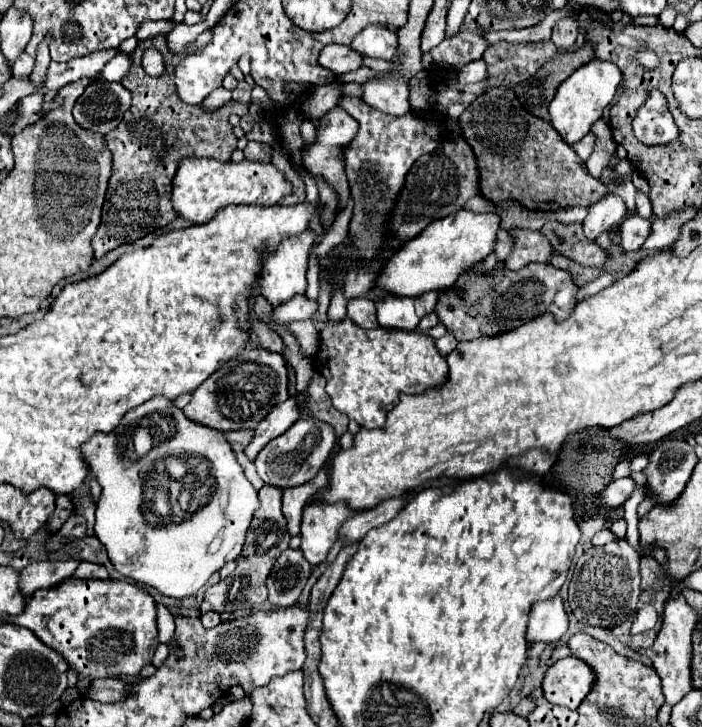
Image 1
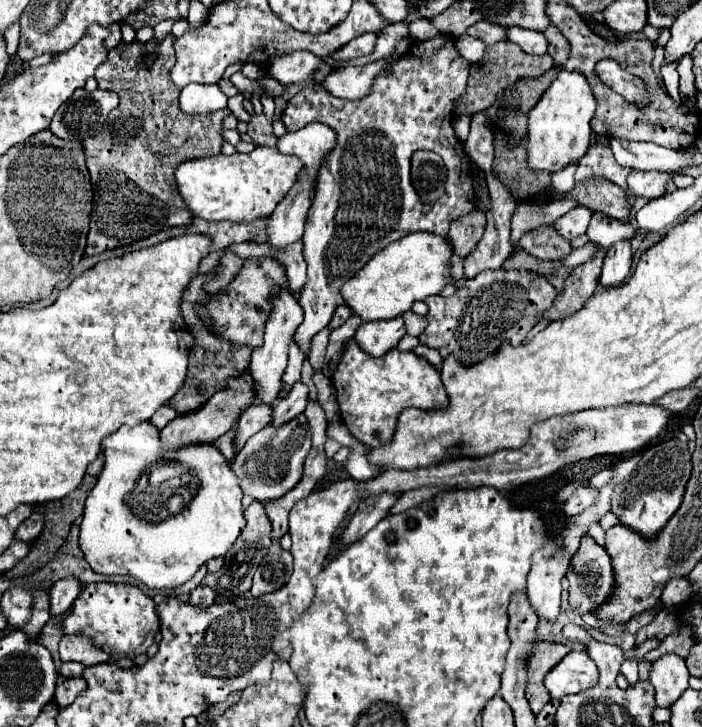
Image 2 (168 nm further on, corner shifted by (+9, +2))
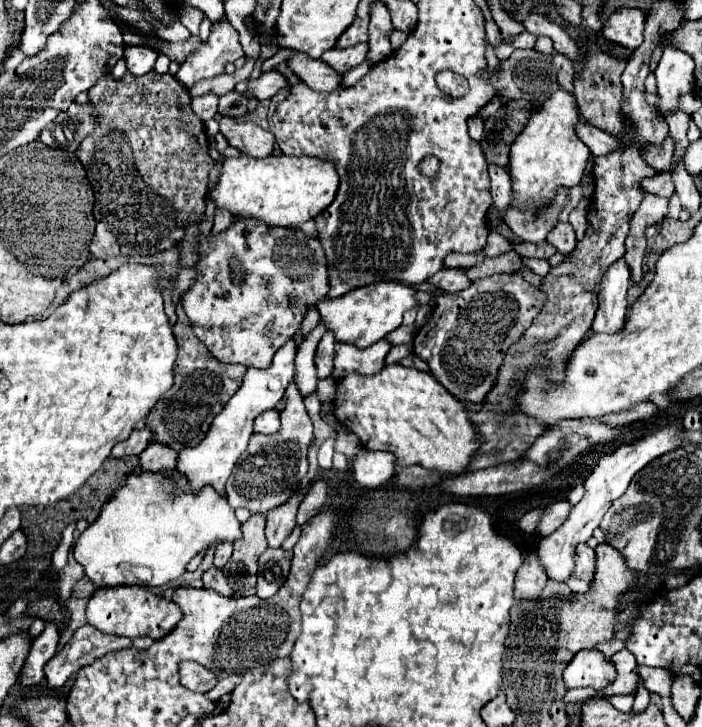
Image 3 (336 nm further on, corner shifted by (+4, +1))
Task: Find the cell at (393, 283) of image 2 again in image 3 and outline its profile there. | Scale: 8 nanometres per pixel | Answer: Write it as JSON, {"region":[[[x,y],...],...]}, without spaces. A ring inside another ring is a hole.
{"region":[[[390,282],[370,284],[366,288],[348,292],[342,298],[320,300],[316,304],[320,320],[324,322],[326,330],[334,334],[334,340],[340,344],[354,344],[356,348],[368,348],[378,340],[382,340],[392,330],[396,330],[402,324],[402,314],[414,306],[416,306],[416,290],[406,284],[390,284]]]}

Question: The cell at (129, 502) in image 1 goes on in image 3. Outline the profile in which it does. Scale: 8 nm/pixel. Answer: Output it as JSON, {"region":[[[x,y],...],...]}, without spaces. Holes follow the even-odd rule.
{"region":[[[134,470],[126,478],[126,486],[116,490],[110,502],[104,504],[98,520],[90,524],[74,546],[74,558],[84,566],[84,574],[96,588],[108,586],[162,586],[186,572],[186,564],[202,548],[218,546],[222,540],[234,542],[240,536],[240,522],[234,510],[226,504],[226,498],[218,496],[214,488],[204,488],[200,494],[192,494],[186,488],[182,476],[150,476],[150,472]]]}

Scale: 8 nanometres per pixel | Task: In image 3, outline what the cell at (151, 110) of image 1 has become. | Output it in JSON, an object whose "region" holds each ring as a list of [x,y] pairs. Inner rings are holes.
{"region":[[[154,70],[144,76],[126,72],[122,80],[112,80],[106,74],[90,88],[88,102],[92,104],[98,126],[82,140],[74,154],[86,168],[96,198],[96,232],[90,244],[92,256],[154,256],[176,246],[184,236],[184,228],[200,224],[204,218],[208,174],[214,166],[214,160],[208,156],[204,122],[192,112],[188,90],[174,76],[160,76]]]}

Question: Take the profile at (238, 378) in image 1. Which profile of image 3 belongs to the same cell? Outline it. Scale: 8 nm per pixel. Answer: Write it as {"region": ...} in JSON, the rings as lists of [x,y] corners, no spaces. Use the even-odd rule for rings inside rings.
{"region":[[[152,444],[140,454],[140,468],[146,472],[168,472],[176,468],[176,456],[174,450]]]}

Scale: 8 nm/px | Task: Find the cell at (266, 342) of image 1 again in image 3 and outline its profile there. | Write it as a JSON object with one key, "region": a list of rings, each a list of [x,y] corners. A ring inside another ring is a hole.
{"region":[[[234,216],[234,222],[224,230],[220,232],[218,236],[198,236],[198,246],[196,246],[196,252],[198,252],[198,262],[194,264],[194,268],[198,270],[196,278],[194,278],[194,284],[182,294],[180,302],[182,302],[182,308],[190,320],[190,326],[196,334],[196,338],[208,348],[208,352],[220,360],[220,362],[226,362],[226,364],[244,364],[244,366],[254,366],[254,368],[268,368],[274,354],[290,340],[298,334],[298,328],[308,312],[310,306],[316,306],[316,302],[320,302],[326,292],[330,290],[328,286],[328,266],[326,266],[326,256],[324,256],[324,248],[320,244],[320,240],[316,236],[306,236],[300,228],[282,228],[282,226],[270,226],[270,224],[264,224],[262,220],[256,220],[256,218],[244,218],[244,216]]]}

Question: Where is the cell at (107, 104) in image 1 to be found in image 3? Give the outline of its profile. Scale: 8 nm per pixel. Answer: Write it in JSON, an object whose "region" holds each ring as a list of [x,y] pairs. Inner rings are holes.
{"region":[[[70,104],[62,116],[58,116],[40,132],[38,140],[46,146],[74,152],[92,130],[94,116],[90,116],[90,104]]]}

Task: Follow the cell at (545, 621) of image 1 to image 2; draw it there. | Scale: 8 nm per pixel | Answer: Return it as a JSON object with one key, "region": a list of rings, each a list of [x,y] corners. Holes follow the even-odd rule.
{"region":[[[565,527],[559,537],[563,539],[563,547],[553,559],[545,559],[543,555],[533,557],[533,567],[527,577],[527,599],[533,611],[553,623],[559,617],[559,597],[561,597],[561,577],[565,575],[573,551],[577,551],[579,541],[585,533],[577,527]]]}

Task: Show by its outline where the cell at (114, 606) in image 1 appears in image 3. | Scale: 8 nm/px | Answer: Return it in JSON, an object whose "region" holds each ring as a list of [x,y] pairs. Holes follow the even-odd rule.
{"region":[[[98,588],[98,592],[94,592],[88,602],[86,618],[88,624],[106,634],[128,638],[150,636],[152,640],[160,640],[182,620],[182,610],[172,600],[166,600],[164,596],[158,596],[148,588]]]}

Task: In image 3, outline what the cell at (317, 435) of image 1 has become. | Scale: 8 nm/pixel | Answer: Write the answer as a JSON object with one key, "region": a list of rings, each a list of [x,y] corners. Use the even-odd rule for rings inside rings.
{"region":[[[292,382],[286,390],[286,408],[282,410],[282,428],[272,434],[252,434],[248,450],[238,458],[228,482],[226,496],[228,504],[236,508],[248,508],[252,514],[266,514],[272,508],[282,506],[300,486],[300,480],[308,472],[308,446],[312,442],[312,422],[306,414],[302,394]]]}

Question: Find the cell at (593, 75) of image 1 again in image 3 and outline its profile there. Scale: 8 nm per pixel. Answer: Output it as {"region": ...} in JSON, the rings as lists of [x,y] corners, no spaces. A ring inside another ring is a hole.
{"region":[[[558,88],[540,108],[532,114],[524,130],[510,146],[510,180],[512,180],[512,208],[544,212],[558,188],[572,188],[582,182],[586,160],[590,150],[582,144],[574,132],[574,124],[580,120],[576,100],[566,90]]]}

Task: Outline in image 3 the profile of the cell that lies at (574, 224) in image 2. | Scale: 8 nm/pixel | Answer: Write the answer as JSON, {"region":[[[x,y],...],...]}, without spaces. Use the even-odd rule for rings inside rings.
{"region":[[[558,222],[552,232],[546,236],[546,242],[550,242],[558,252],[562,252],[564,256],[570,254],[576,246],[576,236],[574,236],[574,230],[570,224],[562,224]]]}

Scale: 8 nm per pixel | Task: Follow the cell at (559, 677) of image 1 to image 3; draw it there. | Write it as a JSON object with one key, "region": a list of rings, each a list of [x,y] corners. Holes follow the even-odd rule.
{"region":[[[580,650],[568,664],[564,680],[568,688],[602,690],[616,680],[616,668],[600,650]]]}

